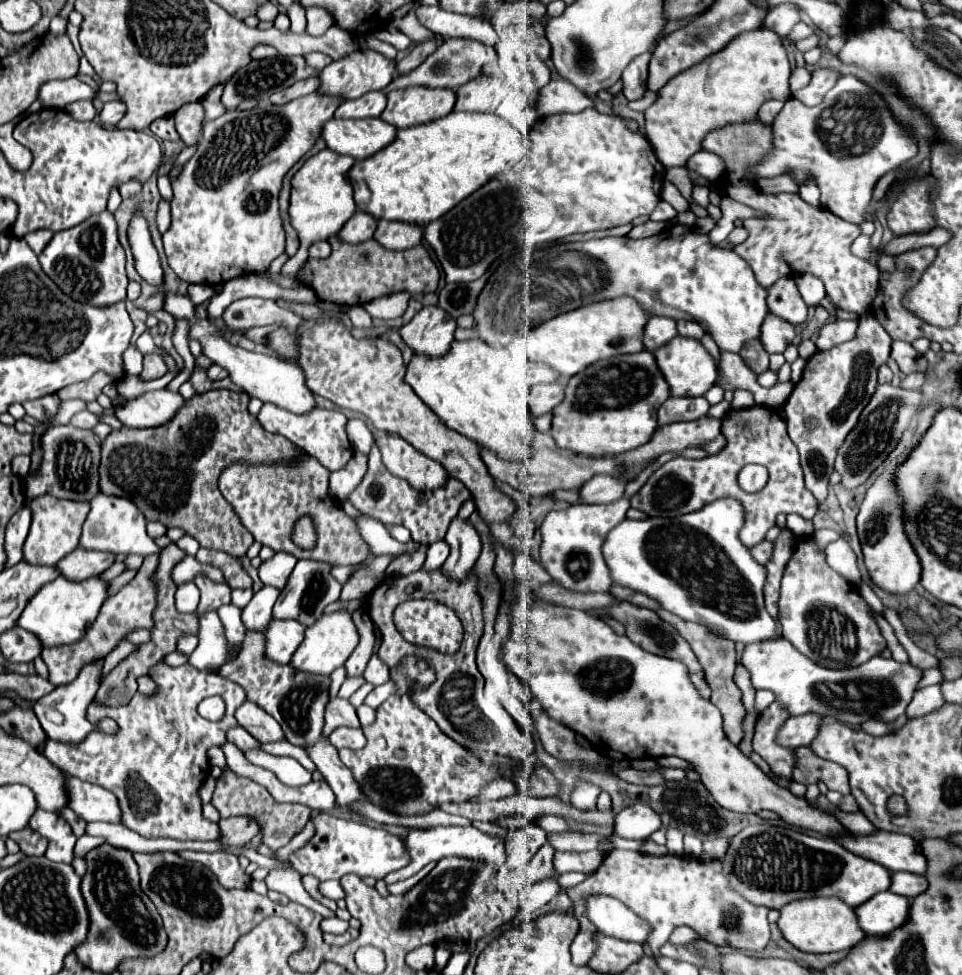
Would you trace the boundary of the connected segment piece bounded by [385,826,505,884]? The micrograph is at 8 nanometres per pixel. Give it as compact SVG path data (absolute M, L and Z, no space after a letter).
M433 826L433 828L423 828L423 830L409 830L405 836L401 836L403 844L405 844L405 850L409 854L409 864L397 872L389 872L385 882L387 884L393 884L397 880L405 880L413 874L417 874L425 864L429 862L437 862L445 856L461 856L461 858L477 858L477 860L483 860L483 862L489 862L493 864L495 868L503 866L505 864L505 848L503 848L503 842L493 838L493 836L487 836L483 832L479 832L477 828L469 828L469 826Z

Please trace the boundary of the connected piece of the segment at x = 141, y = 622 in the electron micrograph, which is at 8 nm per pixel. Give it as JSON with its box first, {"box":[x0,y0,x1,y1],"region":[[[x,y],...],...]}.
{"box":[41,556,159,686],"region":[[[147,556],[143,566],[139,568],[137,576],[125,584],[115,596],[109,596],[109,602],[105,602],[105,606],[101,608],[101,614],[97,618],[97,622],[87,630],[85,638],[77,640],[75,644],[67,644],[67,646],[51,646],[51,648],[43,648],[41,658],[49,668],[49,680],[55,686],[63,686],[73,682],[81,668],[97,662],[97,660],[105,660],[105,656],[121,642],[127,638],[127,634],[131,634],[133,630],[139,628],[153,628],[153,610],[157,606],[157,584],[153,582],[153,574],[157,572],[157,564],[159,558],[157,556]]]}

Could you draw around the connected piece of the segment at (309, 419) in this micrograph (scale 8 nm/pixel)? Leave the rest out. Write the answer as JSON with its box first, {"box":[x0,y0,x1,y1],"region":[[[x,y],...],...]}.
{"box":[259,402,353,472],"region":[[[269,402],[269,404],[263,404],[263,408],[259,412],[259,422],[267,432],[283,434],[285,438],[289,438],[293,444],[303,448],[309,456],[313,456],[321,466],[331,472],[345,467],[345,462],[349,462],[349,458],[353,456],[353,446],[345,434],[347,418],[345,418],[345,414],[341,414],[337,410],[325,410],[325,408],[317,406],[307,414],[293,414],[285,408]]]}

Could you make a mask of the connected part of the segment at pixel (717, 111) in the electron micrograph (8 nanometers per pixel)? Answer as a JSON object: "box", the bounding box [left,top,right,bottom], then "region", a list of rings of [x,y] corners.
{"box":[645,26,791,169],"region":[[[763,26],[755,32],[737,36],[733,42],[727,44],[727,48],[711,54],[703,62],[691,66],[687,72],[673,76],[657,92],[659,98],[645,110],[645,134],[657,154],[657,159],[666,169],[685,166],[687,160],[703,148],[701,142],[711,130],[723,128],[727,124],[751,122],[753,118],[757,118],[759,108],[767,100],[781,100],[781,102],[789,100],[791,96],[789,76],[791,76],[791,68],[789,68],[789,60],[781,44],[781,38]]]}

